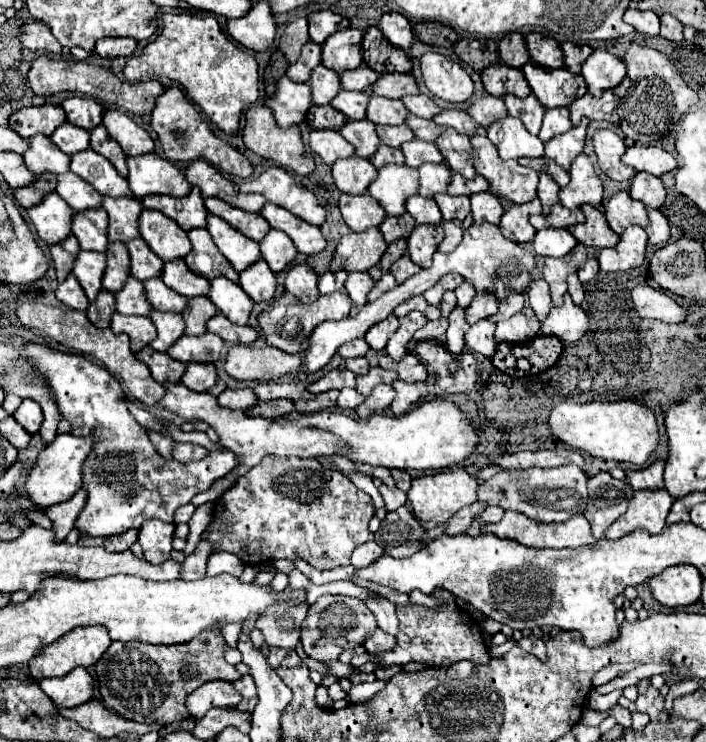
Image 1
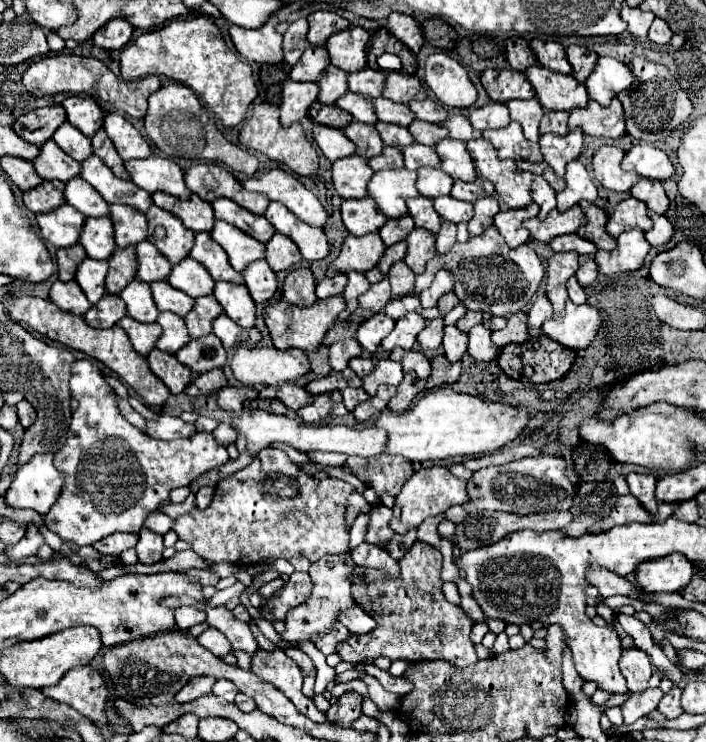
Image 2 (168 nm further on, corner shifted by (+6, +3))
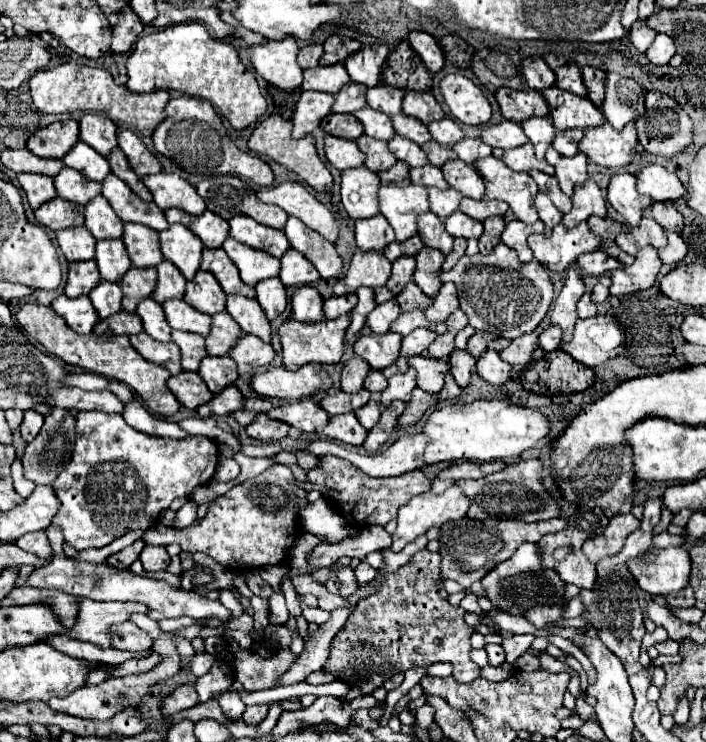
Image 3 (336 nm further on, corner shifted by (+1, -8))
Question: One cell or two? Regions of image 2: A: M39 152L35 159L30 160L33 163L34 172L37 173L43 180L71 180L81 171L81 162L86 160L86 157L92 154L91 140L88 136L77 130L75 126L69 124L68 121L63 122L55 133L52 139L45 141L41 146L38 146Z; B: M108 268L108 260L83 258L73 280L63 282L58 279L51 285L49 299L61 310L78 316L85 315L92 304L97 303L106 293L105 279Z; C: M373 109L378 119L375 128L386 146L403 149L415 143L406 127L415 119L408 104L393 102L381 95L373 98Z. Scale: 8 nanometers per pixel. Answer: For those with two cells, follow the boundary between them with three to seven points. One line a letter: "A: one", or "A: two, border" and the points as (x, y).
A: two, border (52, 138), (63, 151), (80, 162)
B: two, border (74, 278), (83, 292), (91, 305)
C: two, border (378, 121), (398, 123), (405, 127)

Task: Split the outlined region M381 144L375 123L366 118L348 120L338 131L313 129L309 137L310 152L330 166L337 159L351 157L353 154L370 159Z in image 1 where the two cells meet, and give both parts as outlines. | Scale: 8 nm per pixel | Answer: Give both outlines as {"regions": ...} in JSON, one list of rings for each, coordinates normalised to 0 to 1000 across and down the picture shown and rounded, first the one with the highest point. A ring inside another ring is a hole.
{"regions":[[[[518,159],[508,163],[493,162],[483,171],[482,179],[500,195],[507,212],[524,214],[541,194],[534,183],[531,166]]],[[[443,174],[438,185],[438,202],[442,208],[472,224],[477,214],[492,213],[503,208],[500,195],[490,190],[482,175]]]]}

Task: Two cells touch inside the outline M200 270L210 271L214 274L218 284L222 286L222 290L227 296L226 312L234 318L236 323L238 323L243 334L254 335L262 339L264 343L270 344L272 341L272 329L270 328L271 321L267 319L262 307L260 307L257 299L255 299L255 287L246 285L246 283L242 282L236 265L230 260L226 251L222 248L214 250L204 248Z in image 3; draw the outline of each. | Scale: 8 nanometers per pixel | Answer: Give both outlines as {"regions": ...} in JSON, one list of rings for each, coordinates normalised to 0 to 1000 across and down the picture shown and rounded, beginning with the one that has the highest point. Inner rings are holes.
{"regions":[[[[289,334],[283,364],[302,368],[320,399],[337,398],[353,402],[363,399],[361,387],[343,380],[334,357],[314,334],[303,337]]],[[[337,398],[322,399],[320,420],[337,435],[344,450],[360,451],[374,462],[384,462],[384,433],[378,430],[364,403]]]]}

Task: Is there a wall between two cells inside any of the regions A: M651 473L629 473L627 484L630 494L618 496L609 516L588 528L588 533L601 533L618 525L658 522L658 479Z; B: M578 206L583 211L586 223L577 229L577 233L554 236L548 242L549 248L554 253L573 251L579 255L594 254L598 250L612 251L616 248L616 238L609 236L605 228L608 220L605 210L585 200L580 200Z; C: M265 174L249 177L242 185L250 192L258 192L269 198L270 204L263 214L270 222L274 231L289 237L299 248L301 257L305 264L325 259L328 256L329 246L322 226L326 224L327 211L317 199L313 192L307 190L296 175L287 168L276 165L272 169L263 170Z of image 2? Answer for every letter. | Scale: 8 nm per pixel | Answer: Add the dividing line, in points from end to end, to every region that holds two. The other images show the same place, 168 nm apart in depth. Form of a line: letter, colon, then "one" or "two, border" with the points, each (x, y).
A: two, border (630, 494), (643, 506), (655, 515)
B: two, border (576, 234), (588, 239), (598, 249)
C: two, border (270, 201), (276, 200), (282, 203), (301, 220), (321, 227)

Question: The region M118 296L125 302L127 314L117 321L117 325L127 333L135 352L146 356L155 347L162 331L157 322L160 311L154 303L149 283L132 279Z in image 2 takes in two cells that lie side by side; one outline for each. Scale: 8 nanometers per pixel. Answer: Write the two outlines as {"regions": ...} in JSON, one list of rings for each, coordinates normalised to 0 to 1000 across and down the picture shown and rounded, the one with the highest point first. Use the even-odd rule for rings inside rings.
{"regions":[[[[187,376],[167,398],[177,407],[180,426],[194,434],[215,435],[222,433],[227,419],[217,404],[210,380]]],[[[177,425],[166,433],[166,438],[180,449],[183,460],[188,465],[191,474],[207,480],[217,472],[222,456],[228,451],[228,439],[224,434],[204,435]]]]}

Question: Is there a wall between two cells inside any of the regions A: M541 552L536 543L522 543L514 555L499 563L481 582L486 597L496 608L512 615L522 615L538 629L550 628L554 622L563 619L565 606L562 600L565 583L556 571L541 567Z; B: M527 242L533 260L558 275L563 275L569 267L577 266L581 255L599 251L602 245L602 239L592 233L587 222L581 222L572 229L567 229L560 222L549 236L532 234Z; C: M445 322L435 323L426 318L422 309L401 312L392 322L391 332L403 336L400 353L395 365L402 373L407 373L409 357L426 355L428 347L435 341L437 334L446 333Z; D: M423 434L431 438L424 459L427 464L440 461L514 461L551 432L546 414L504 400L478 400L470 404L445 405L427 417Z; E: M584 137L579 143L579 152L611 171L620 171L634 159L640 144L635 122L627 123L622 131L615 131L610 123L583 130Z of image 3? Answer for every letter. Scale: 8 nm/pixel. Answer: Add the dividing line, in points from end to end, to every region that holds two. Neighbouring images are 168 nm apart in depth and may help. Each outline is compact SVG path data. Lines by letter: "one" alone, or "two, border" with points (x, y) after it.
A: one
B: one
C: two, border (437, 333), (433, 330), (419, 327), (403, 336)
D: one
E: one

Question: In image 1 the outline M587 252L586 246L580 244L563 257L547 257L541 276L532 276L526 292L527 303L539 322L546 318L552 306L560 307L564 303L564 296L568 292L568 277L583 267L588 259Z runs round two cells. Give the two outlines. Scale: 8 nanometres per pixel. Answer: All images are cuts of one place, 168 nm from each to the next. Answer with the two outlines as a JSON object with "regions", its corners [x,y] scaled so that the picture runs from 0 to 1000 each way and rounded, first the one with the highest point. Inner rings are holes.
{"regions":[[[[816,330],[793,348],[775,346],[771,352],[766,375],[776,381],[782,400],[782,412],[793,414],[805,394],[805,373],[819,368],[833,349],[833,336],[829,330]]],[[[763,371],[754,372],[745,399],[751,416],[756,419],[761,431],[768,434],[782,416],[782,400],[776,381]]]]}

